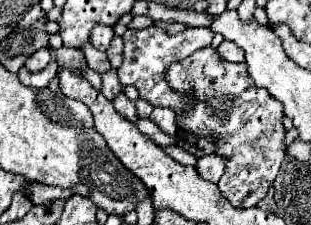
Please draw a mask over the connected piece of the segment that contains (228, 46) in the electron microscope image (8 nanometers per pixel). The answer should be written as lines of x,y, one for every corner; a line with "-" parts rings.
222,41
220,47
218,47
218,53
226,61
232,61
232,63
242,63
244,61
244,51
236,43
232,43
232,41

